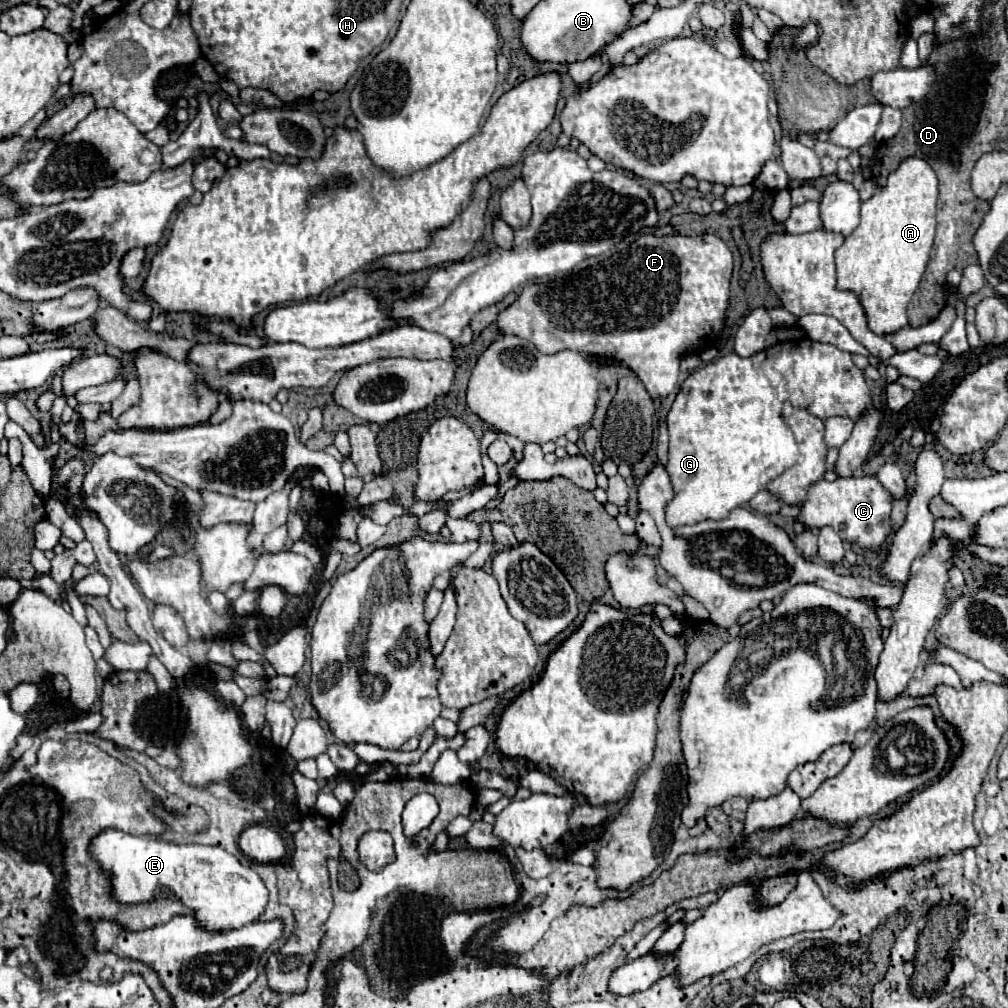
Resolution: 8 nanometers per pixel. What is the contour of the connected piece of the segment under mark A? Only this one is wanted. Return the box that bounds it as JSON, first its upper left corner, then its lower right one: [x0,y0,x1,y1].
[835,157,937,335]

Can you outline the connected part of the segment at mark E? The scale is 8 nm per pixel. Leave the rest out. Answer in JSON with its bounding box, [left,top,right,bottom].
[89,829,269,931]

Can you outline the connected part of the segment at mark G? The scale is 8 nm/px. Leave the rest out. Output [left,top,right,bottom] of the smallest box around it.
[665,339,871,527]

